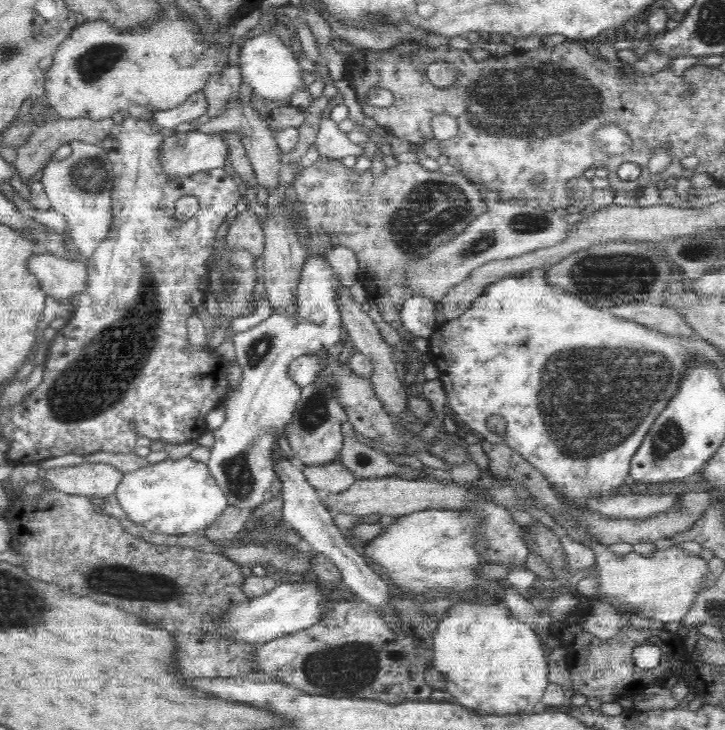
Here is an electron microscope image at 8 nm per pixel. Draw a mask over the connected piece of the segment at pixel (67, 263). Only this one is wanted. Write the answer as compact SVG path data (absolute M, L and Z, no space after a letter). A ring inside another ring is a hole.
M38 254L29 258L28 269L38 279L42 291L58 301L65 302L74 294L84 293L90 284L86 261L76 254Z

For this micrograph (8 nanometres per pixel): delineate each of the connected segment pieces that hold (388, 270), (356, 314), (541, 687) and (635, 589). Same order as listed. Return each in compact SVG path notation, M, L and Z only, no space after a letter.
M320 157L312 166L304 167L300 170L295 176L292 186L294 191L296 191L295 197L301 202L302 207L304 207L304 212L306 212L306 223L308 231L310 232L309 245L311 252L313 252L313 254L319 253L320 251L328 252L338 245L342 245L354 251L354 256L358 259L358 277L360 283L364 284L366 295L373 302L377 302L380 305L380 311L383 313L383 317L386 314L390 315L388 322L394 324L394 326L400 326L400 322L398 322L399 312L402 310L406 299L414 298L414 287L410 287L409 266L412 265L414 261L421 260L421 258L428 256L439 244L462 234L462 231L466 230L466 228L472 224L472 220L476 220L480 214L483 214L487 210L486 200L480 197L481 194L479 191L476 190L475 186L473 186L467 178L456 174L450 169L440 169L431 172L426 166L412 162L408 164L398 163L395 167L387 168L387 172L383 176L374 177L374 175L370 173L370 170L359 174L355 172L354 168L350 169L343 166L340 159L326 159Z
M345 285L338 288L338 298L336 298L339 313L343 326L347 330L355 350L365 354L373 366L373 375L371 376L374 393L378 400L382 401L382 405L386 407L386 411L390 413L390 417L396 421L397 426L406 423L406 418L410 417L407 409L407 394L405 387L402 385L401 378L395 371L395 362L393 361L393 353L395 348L388 345L379 333L376 323L362 311L361 304L354 301L350 295L350 290Z
M460 601L443 612L433 634L433 666L448 682L444 691L449 692L456 703L476 714L532 713L549 685L547 662L542 648L544 639L528 624L514 618L510 611L501 601L491 605Z
M598 542L584 544L594 551L594 568L599 578L598 601L620 602L634 615L660 620L663 624L681 622L695 598L704 590L703 582L709 573L708 561L699 556L688 556L678 546L656 550L647 556L632 551L618 557L606 545Z

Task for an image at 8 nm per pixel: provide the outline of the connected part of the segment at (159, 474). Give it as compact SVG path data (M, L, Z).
M193 458L165 459L144 468L123 473L115 488L116 500L131 524L144 525L150 532L193 534L212 524L230 505L207 464Z

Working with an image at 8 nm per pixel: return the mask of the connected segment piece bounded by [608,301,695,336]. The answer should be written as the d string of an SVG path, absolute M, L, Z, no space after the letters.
M648 301L631 302L608 309L613 316L630 319L648 326L662 334L695 336L695 330L686 324L685 315L663 304L650 304Z

